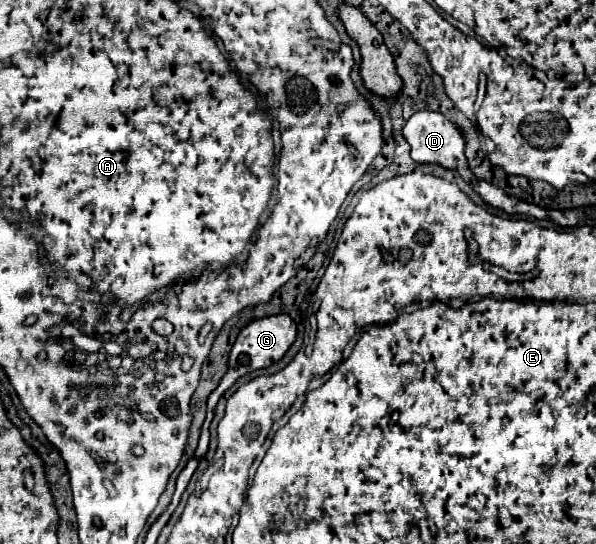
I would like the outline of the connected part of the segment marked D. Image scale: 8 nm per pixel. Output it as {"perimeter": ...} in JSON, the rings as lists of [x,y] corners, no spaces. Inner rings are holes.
{"perimeter":[[[434,111],[414,113],[404,125],[404,139],[410,143],[412,159],[416,163],[436,163],[444,169],[458,171],[468,183],[474,181],[474,175],[468,169],[468,161],[464,157],[464,137],[460,129],[456,129],[456,125],[452,125],[446,117],[442,117],[442,113],[434,113]]]}

